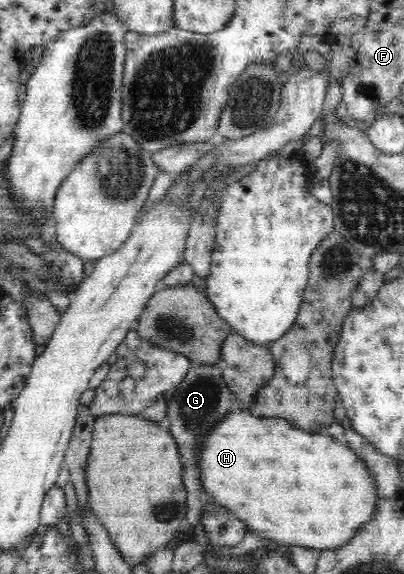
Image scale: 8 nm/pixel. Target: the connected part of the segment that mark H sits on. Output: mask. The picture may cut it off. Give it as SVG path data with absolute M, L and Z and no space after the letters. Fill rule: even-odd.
M248 409L232 410L228 413L228 417L224 421L216 423L214 429L209 429L202 437L202 447L198 451L198 465L200 479L204 491L212 497L213 501L228 508L234 516L244 522L248 530L256 531L256 533L266 533L264 537L270 537L270 540L278 544L287 546L300 546L303 548L314 548L318 550L332 549L343 546L355 536L355 533L372 519L372 514L376 509L376 502L380 499L377 494L374 478L369 473L364 460L360 460L354 451L346 445L340 443L338 439L332 439L332 436L322 435L318 433L306 433L300 428L292 426L288 421L276 417L276 419L264 419L264 417L254 417Z

